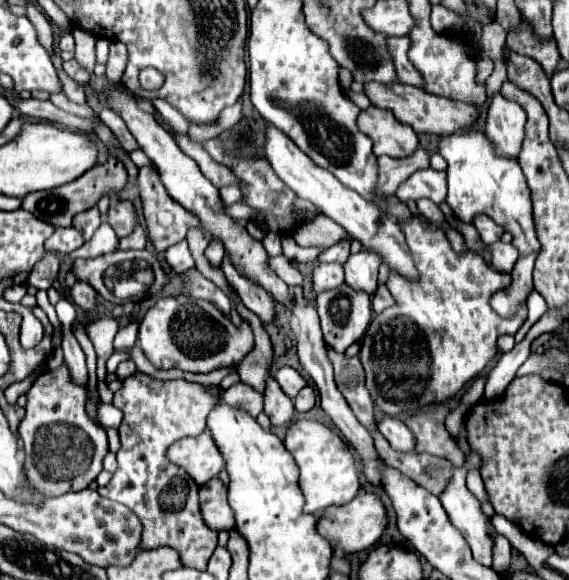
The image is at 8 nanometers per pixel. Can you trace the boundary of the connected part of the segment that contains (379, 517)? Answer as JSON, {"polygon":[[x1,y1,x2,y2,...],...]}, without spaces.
{"polygon":[[361,492,343,506,327,508,317,520,317,532,333,546,333,550,343,550,347,554,353,554,371,548,383,534,385,524,387,524,387,516,383,502,371,492]]}

